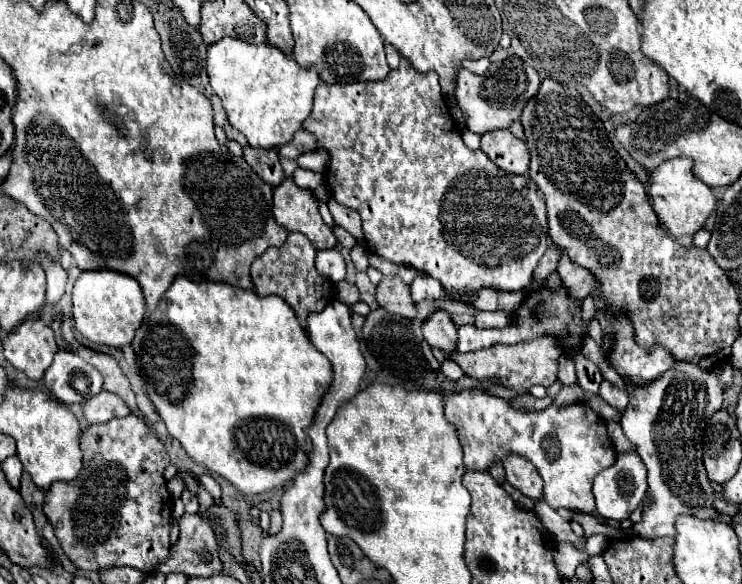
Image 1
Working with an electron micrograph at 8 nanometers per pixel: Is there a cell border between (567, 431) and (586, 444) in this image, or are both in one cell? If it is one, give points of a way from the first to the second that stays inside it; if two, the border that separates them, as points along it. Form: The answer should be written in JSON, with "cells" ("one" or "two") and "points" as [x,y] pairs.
{"cells":"one","points":[[575,442]]}

